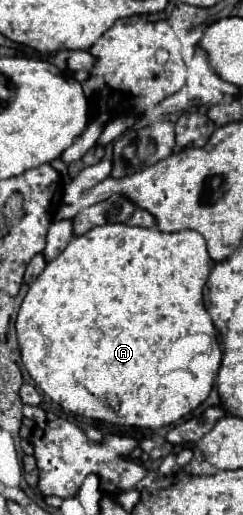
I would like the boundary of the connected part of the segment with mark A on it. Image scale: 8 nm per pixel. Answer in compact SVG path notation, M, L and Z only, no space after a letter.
M106 223L94 227L82 237L74 237L70 245L52 263L48 263L46 269L38 275L38 279L28 287L28 293L18 309L16 335L18 335L18 351L24 367L28 369L30 377L36 381L40 391L53 403L99 423L160 429L180 421L192 409L196 409L200 403L208 399L222 360L216 327L204 307L204 285L208 281L210 269L212 269L212 259L208 257L206 241L200 233L192 229L184 229L178 233L162 233L156 227L146 229L146 227L128 227L124 223Z

